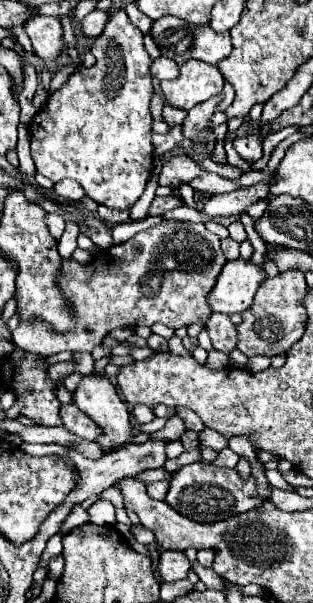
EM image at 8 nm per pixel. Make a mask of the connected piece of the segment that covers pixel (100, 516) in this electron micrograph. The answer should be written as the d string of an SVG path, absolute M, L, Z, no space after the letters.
M98 500L88 508L88 518L92 524L116 524L114 506L108 500Z

